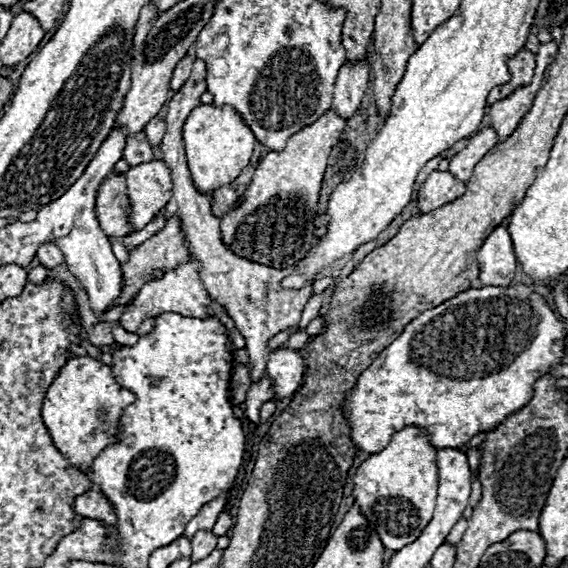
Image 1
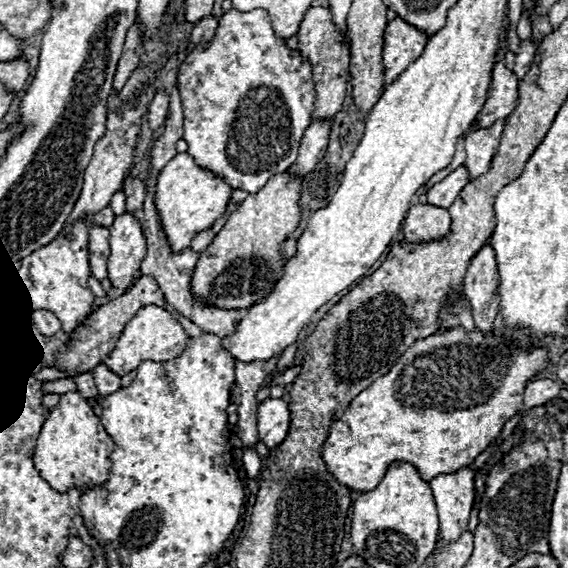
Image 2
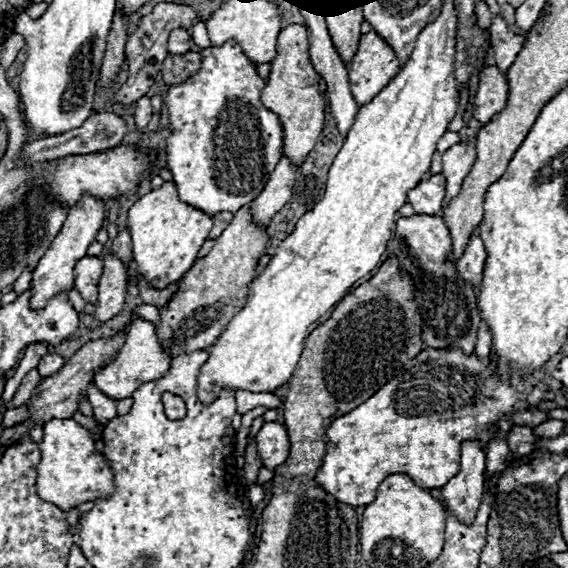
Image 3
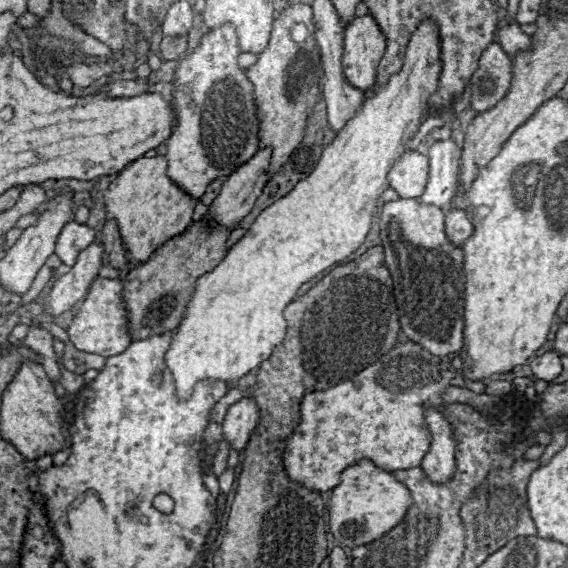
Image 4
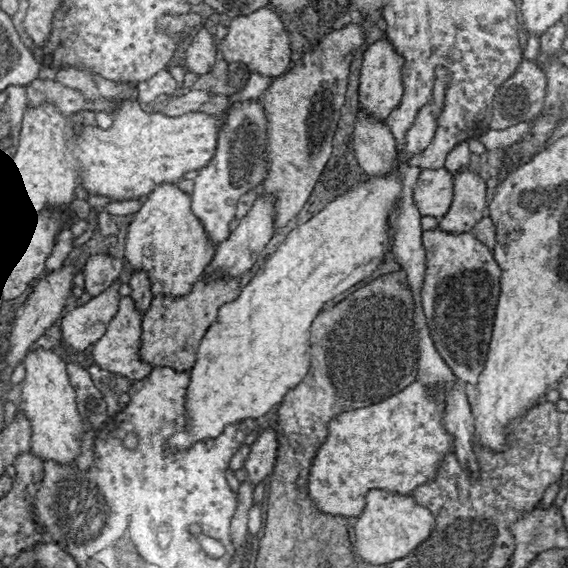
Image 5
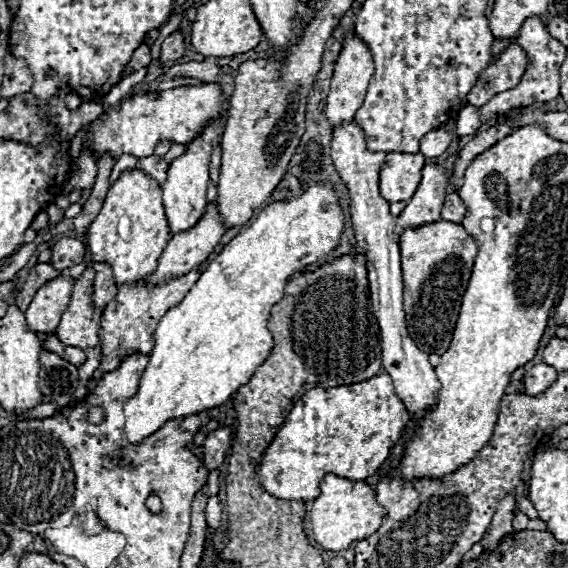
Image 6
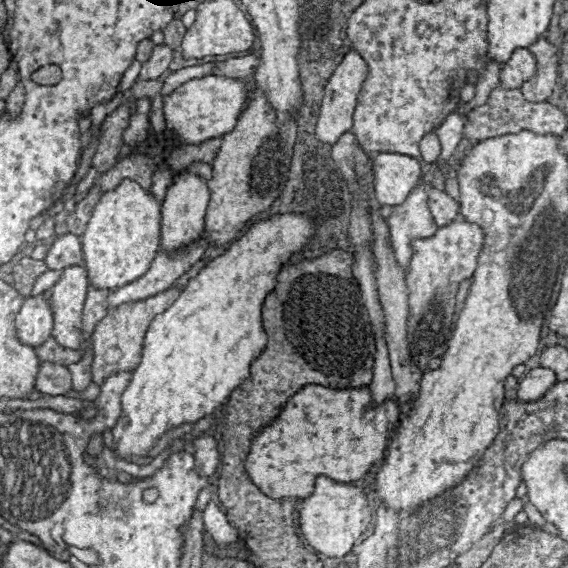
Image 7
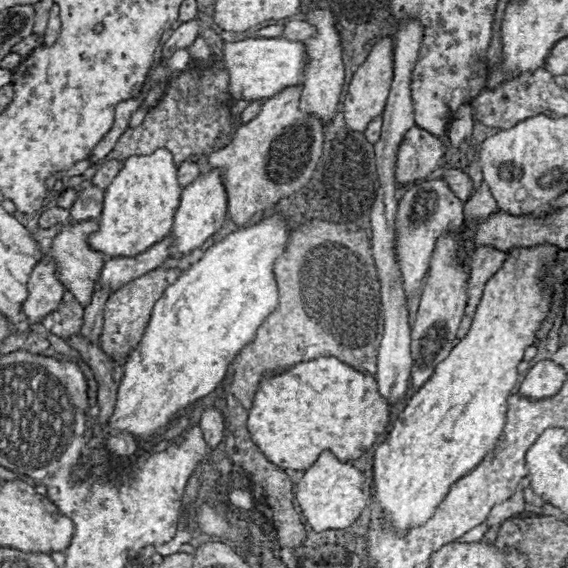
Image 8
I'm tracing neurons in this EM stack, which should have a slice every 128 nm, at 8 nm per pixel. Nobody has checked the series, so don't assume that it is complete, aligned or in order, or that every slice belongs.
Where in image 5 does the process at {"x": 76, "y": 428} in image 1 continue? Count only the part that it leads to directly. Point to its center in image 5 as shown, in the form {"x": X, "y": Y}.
{"x": 49, "y": 401}

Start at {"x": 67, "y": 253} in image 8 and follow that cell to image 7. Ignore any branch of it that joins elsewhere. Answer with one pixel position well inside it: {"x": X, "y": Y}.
{"x": 68, "y": 295}

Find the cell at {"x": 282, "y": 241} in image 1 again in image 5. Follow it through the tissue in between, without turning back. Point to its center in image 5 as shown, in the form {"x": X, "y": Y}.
{"x": 172, "y": 329}

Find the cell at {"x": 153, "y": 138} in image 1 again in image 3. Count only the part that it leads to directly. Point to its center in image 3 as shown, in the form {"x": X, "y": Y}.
{"x": 123, "y": 245}

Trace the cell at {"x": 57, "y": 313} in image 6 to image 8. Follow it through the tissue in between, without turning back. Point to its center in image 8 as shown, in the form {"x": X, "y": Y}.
{"x": 45, "y": 292}

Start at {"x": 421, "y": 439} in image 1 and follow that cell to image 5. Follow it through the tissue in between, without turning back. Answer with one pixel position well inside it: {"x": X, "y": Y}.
{"x": 393, "y": 525}

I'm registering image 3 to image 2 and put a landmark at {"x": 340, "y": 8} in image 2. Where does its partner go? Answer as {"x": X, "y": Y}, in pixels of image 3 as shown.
{"x": 315, "y": 21}

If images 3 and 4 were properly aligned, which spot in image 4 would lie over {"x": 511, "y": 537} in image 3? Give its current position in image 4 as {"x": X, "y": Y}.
{"x": 483, "y": 523}

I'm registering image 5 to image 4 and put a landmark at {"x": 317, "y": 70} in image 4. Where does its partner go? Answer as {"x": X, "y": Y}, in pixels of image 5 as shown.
{"x": 343, "y": 90}

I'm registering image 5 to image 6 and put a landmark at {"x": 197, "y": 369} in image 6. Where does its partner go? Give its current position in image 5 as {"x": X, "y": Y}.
{"x": 229, "y": 392}

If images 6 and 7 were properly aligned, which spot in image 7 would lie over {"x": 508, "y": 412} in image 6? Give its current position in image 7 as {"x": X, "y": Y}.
{"x": 508, "y": 412}

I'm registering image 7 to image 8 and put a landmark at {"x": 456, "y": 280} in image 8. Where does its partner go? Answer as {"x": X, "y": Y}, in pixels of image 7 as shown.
{"x": 435, "y": 299}

